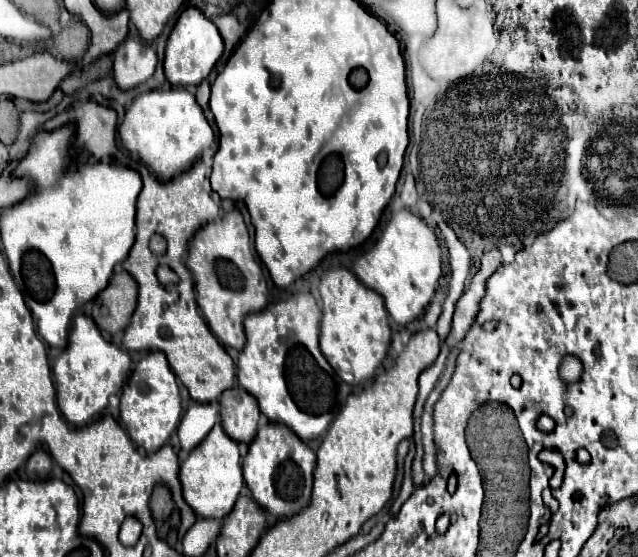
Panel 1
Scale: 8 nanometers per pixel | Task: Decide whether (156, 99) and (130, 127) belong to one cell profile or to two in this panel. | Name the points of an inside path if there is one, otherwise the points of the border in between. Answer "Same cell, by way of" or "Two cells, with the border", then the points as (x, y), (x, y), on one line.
Same cell, by way of (135, 122)

